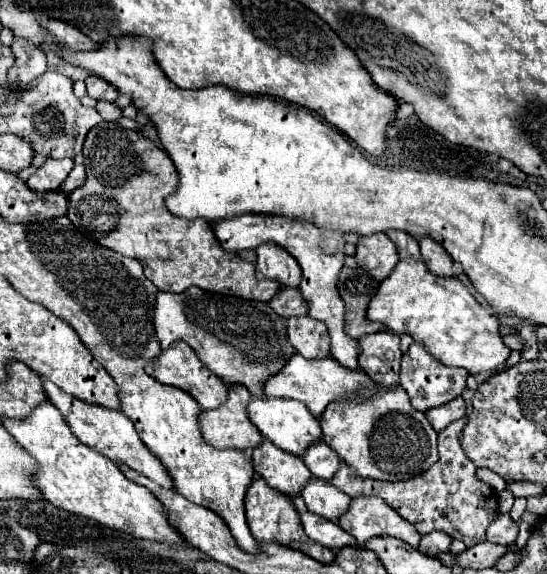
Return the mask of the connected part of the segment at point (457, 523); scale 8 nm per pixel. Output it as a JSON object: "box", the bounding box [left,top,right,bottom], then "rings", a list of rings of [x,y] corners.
{"box":[330,415,498,547],"rings":[[[468,415],[462,419],[450,423],[442,433],[438,433],[438,453],[440,459],[436,465],[432,465],[426,473],[398,483],[388,481],[376,481],[376,479],[364,479],[358,477],[356,469],[352,465],[340,463],[340,469],[332,477],[330,483],[334,483],[340,491],[344,491],[350,497],[358,495],[378,495],[382,497],[392,509],[398,511],[400,517],[410,521],[418,533],[426,535],[430,531],[444,531],[454,539],[460,539],[466,543],[466,547],[474,547],[476,543],[486,541],[486,527],[490,521],[498,515],[498,499],[494,489],[490,489],[486,483],[482,483],[476,477],[476,465],[464,455],[460,447],[460,435],[466,427]]]}

